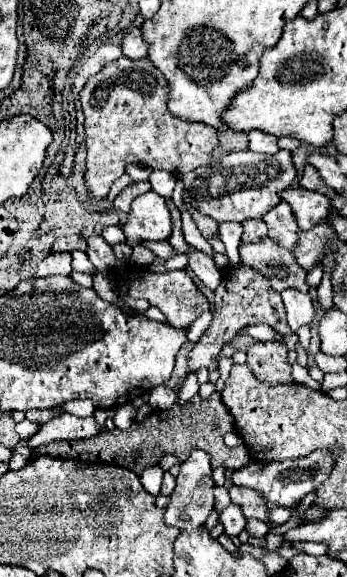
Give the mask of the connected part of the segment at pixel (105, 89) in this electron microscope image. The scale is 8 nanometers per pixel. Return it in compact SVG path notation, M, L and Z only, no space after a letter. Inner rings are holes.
M121 56L91 76L79 96L87 134L85 188L91 206L107 198L111 184L125 174L127 164L145 164L153 170L185 174L207 166L211 162L211 152L219 146L215 128L179 120L169 114L169 84L161 70L151 66L149 58L131 60Z

